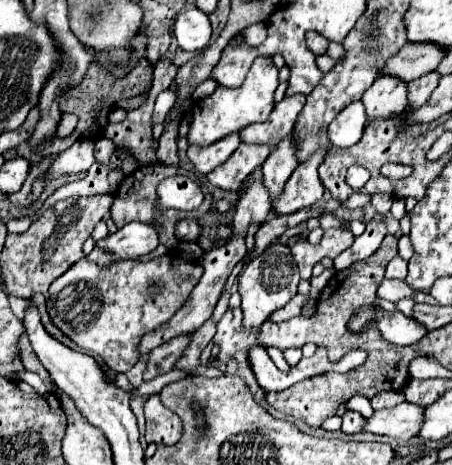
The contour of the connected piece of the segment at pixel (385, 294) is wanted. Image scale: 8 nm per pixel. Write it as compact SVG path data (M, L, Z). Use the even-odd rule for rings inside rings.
M384 280L378 288L380 298L390 300L390 302L398 302L402 298L412 298L416 294L414 288L410 288L406 284L406 280Z

